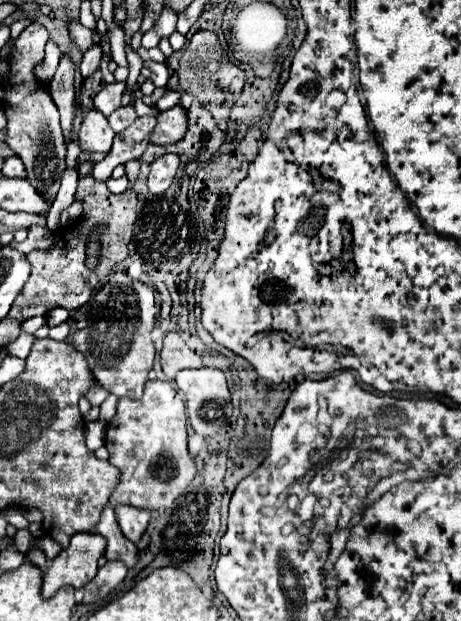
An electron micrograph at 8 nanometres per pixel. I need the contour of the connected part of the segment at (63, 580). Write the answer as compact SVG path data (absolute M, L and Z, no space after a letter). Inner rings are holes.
M81 532L71 538L67 550L51 562L51 566L43 572L43 598L51 598L63 586L83 588L97 574L97 562L105 552L105 538L99 534Z

